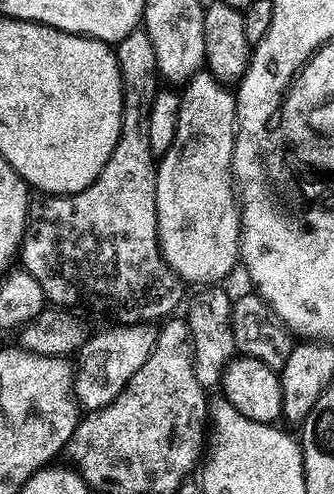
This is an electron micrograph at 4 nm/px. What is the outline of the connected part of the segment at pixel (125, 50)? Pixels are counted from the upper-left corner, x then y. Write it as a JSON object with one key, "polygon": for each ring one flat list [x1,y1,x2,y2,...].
{"polygon":[[142,28,129,32,129,36,125,36,117,43,114,51,121,74,121,84,123,85,123,115,121,116,121,132,117,144,113,148,113,156,109,156,105,168,101,168,101,176,97,176,97,180,93,180,93,184,89,184,89,188,85,188,76,194,39,196,36,202,34,199,28,205,27,227,24,228,21,245,21,266,22,269,27,270,33,276,33,280,37,280,37,284,41,284,46,301,56,307,71,308,69,306,84,302,85,305,92,306,95,310,108,310,115,317,114,321,119,324,129,326,138,322,159,324,178,311,175,309,178,308,179,301,183,298,183,289,185,289,184,283,173,272,173,268,166,259,163,258,163,250,159,247,159,233,157,232,157,176,155,175,157,156,149,148,149,108,153,108,155,93,161,88,161,75,157,68,157,52,153,52,153,44]]}

